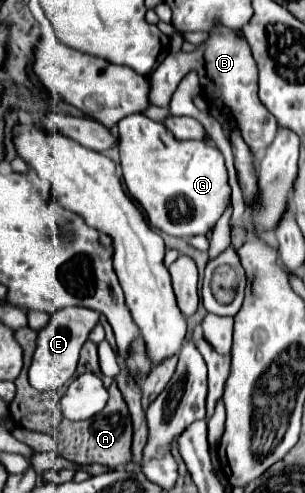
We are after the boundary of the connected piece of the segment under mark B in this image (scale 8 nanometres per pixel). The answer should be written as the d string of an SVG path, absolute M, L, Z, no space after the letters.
M218 25L208 31L208 39L202 41L194 53L168 55L162 61L162 65L148 77L150 79L150 93L148 93L150 103L158 105L158 107L168 107L174 89L182 81L182 77L188 75L190 71L198 73L202 95L208 101L208 109L210 109L212 117L222 125L224 133L226 135L230 133L230 125L228 125L226 117L222 117L222 109L228 111L230 117L234 117L236 127L238 127L244 143L250 147L252 155L262 153L262 149L272 143L278 123L276 123L274 115L258 99L258 67L256 67L256 61L250 53L246 39L240 37L236 29Z

